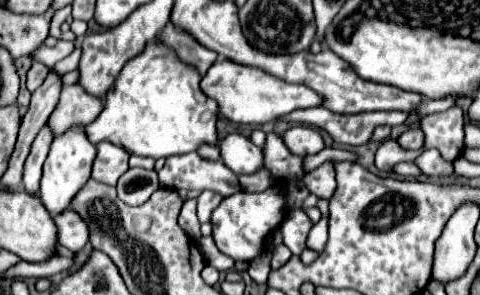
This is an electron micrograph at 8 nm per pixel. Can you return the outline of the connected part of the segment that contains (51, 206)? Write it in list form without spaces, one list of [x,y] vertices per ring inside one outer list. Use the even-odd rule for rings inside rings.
[[[74,128],[72,132],[54,138],[50,154],[44,162],[44,174],[40,182],[40,198],[52,216],[58,216],[64,210],[68,210],[76,194],[92,178],[94,158],[96,158],[96,146],[90,144],[90,140],[84,134],[84,128]]]

